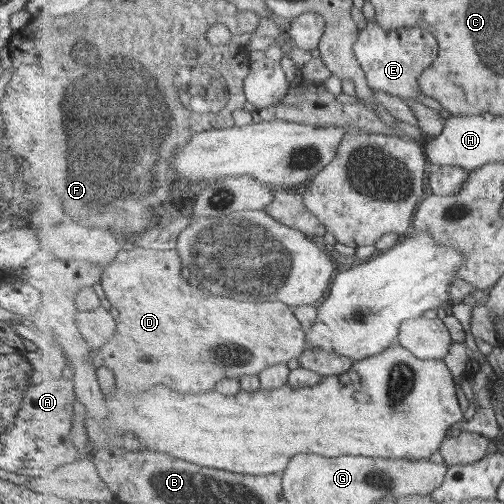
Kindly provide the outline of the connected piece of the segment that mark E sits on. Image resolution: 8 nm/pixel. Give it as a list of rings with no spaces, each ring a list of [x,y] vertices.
[[[373,17],[360,31],[354,52],[371,90],[379,95],[387,92],[403,99],[411,97],[412,100],[417,100],[417,96],[423,94],[418,84],[419,76],[438,59],[440,44],[427,29],[415,26],[386,30],[377,22],[377,18]]]

